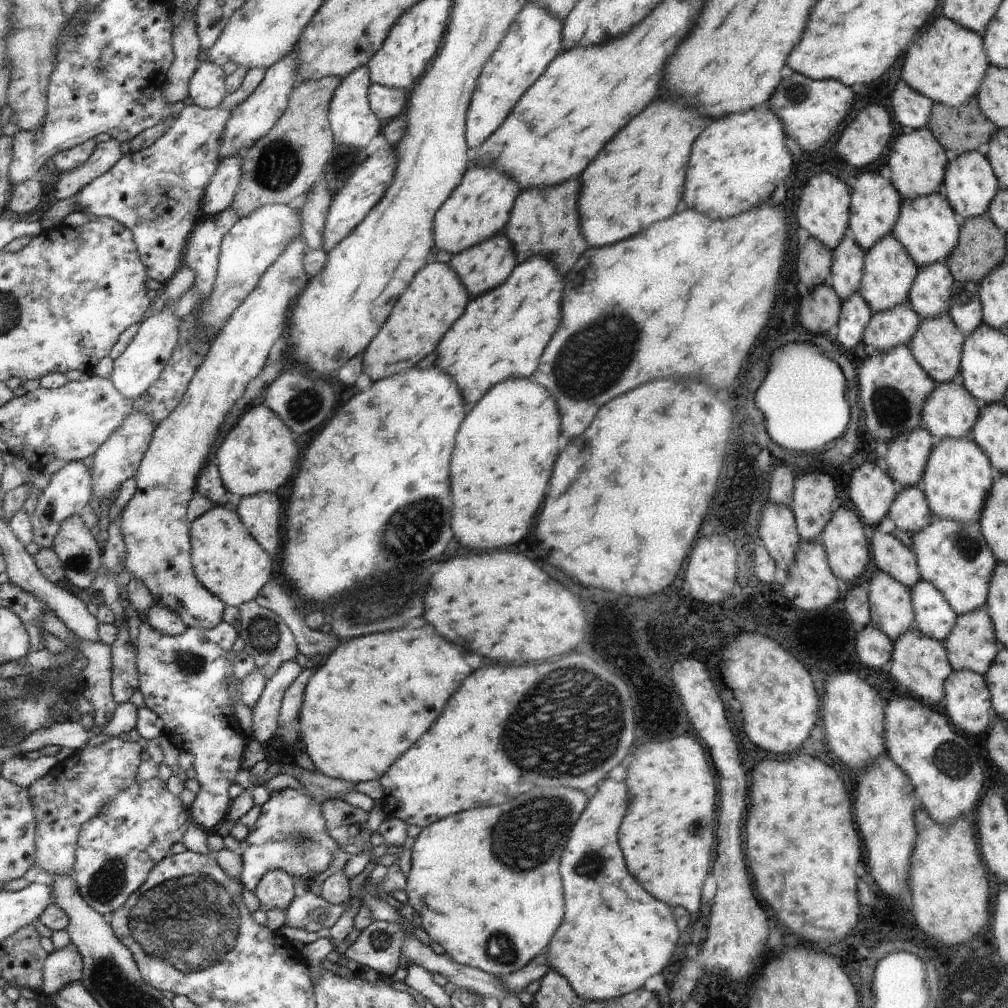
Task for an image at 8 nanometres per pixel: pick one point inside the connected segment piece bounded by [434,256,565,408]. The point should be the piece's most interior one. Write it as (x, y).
(504, 334)

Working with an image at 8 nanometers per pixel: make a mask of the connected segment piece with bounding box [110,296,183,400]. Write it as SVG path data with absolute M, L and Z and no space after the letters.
M181 296L173 298L173 300L166 298L162 308L154 310L147 320L139 324L138 331L131 342L114 360L113 376L110 379L115 388L129 400L141 399L150 391L150 388L161 378L167 362L173 356L173 351L178 347L179 328L182 327L183 322L183 318L179 318L179 314L175 312L175 308L179 308L179 300L181 300Z

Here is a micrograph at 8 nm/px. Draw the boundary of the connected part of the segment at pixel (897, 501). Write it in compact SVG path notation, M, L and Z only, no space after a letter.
M917 485L909 488L899 487L887 516L899 532L905 532L909 537L925 528L931 520L925 496Z

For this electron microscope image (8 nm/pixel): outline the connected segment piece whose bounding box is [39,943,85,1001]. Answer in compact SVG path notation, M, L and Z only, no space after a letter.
M69 944L63 950L56 950L47 957L43 968L43 984L39 992L44 993L50 1001L63 986L82 982L84 962L76 944Z

